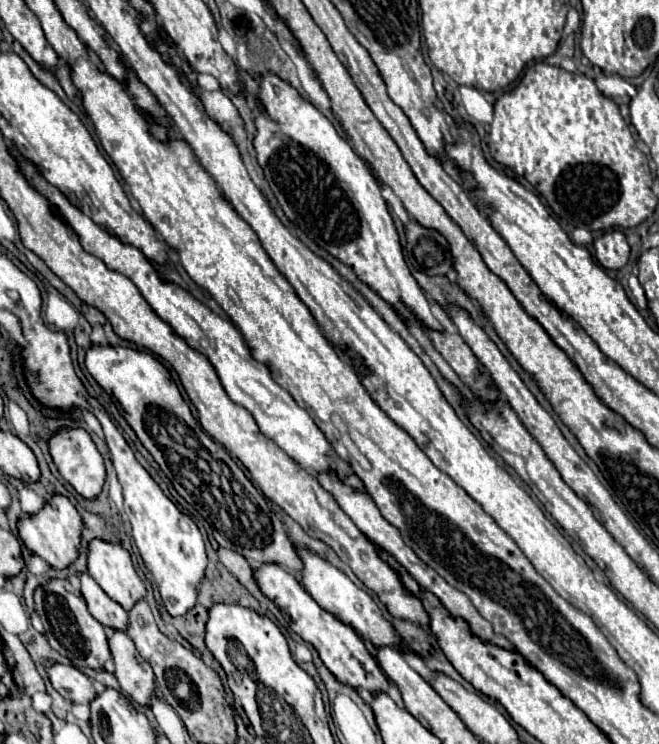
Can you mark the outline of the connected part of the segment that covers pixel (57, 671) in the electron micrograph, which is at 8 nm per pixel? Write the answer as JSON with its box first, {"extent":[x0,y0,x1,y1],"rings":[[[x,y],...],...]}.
{"extent":[48,664,98,704],"rings":[[[52,664],[48,668],[48,676],[52,686],[72,704],[90,704],[92,698],[96,698],[98,694],[90,678],[76,670],[74,666]]]}

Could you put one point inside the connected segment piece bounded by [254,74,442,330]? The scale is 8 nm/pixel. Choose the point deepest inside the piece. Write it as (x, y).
(322, 185)

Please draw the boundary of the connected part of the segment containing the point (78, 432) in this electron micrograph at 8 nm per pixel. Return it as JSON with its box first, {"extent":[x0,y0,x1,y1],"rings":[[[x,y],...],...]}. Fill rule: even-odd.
{"extent":[50,428,106,500],"rings":[[[72,428],[72,430],[60,430],[50,438],[50,454],[54,458],[54,464],[62,478],[86,500],[96,500],[98,494],[102,492],[104,480],[106,480],[106,468],[100,452],[96,450],[90,434],[82,428]]]}

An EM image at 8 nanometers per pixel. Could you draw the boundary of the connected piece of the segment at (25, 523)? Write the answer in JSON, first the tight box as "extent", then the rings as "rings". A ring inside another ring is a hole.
{"extent":[18,494,82,570],"rings":[[[56,494],[44,504],[40,514],[24,516],[18,522],[18,534],[24,542],[24,546],[32,554],[46,560],[52,568],[64,570],[78,560],[78,548],[80,548],[80,538],[82,538],[82,518],[66,496]]]}

